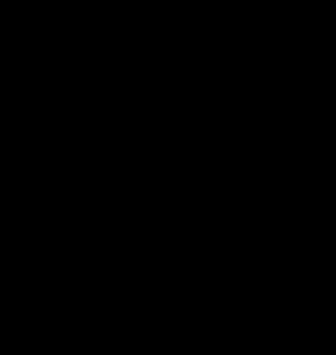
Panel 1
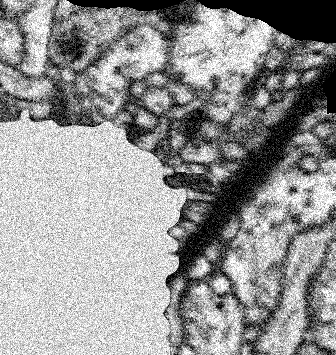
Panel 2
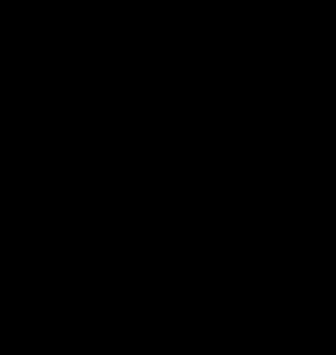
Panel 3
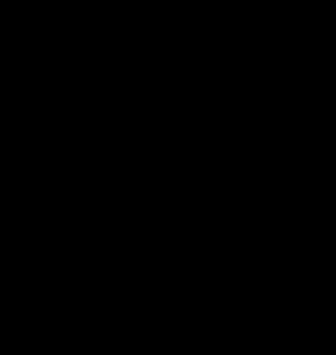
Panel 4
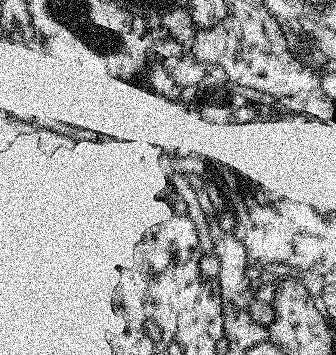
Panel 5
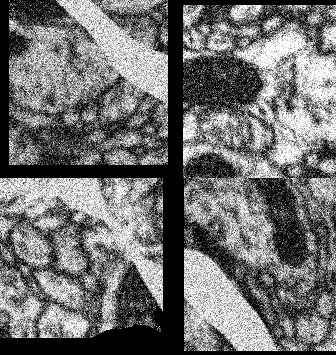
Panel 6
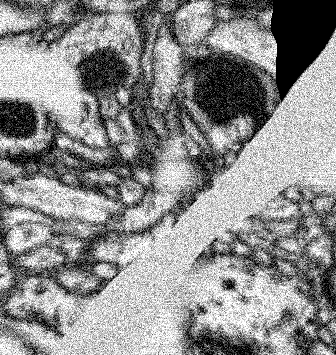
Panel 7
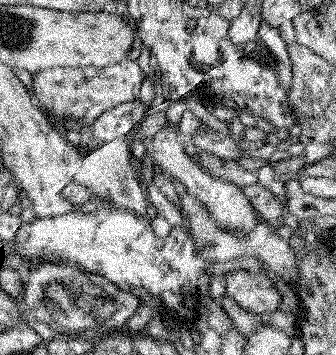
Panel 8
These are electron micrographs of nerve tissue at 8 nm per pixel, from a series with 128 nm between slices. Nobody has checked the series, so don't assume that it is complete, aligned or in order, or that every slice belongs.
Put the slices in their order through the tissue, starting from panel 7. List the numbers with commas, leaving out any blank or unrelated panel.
7, 2, 5, 6, 8

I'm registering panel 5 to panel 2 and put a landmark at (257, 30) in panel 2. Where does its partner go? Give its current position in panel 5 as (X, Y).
(334, 267)

